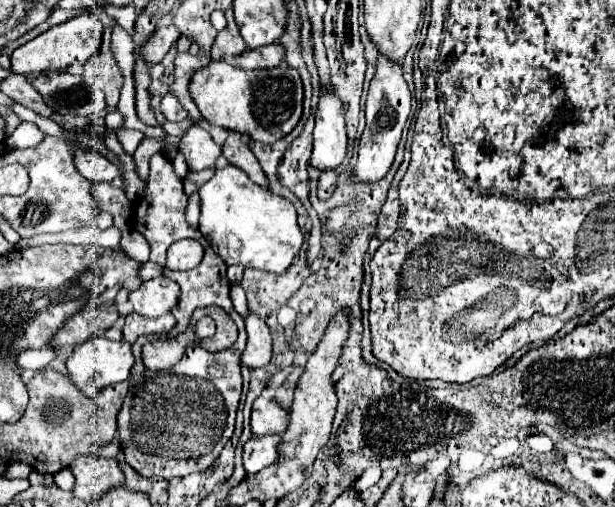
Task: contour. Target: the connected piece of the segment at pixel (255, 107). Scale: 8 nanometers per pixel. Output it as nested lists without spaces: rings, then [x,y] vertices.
[[[213,61],[199,69],[189,85],[189,93],[197,103],[203,119],[211,125],[251,135],[259,143],[275,143],[295,129],[303,113],[303,83],[295,69],[283,67],[245,71],[227,61]]]

